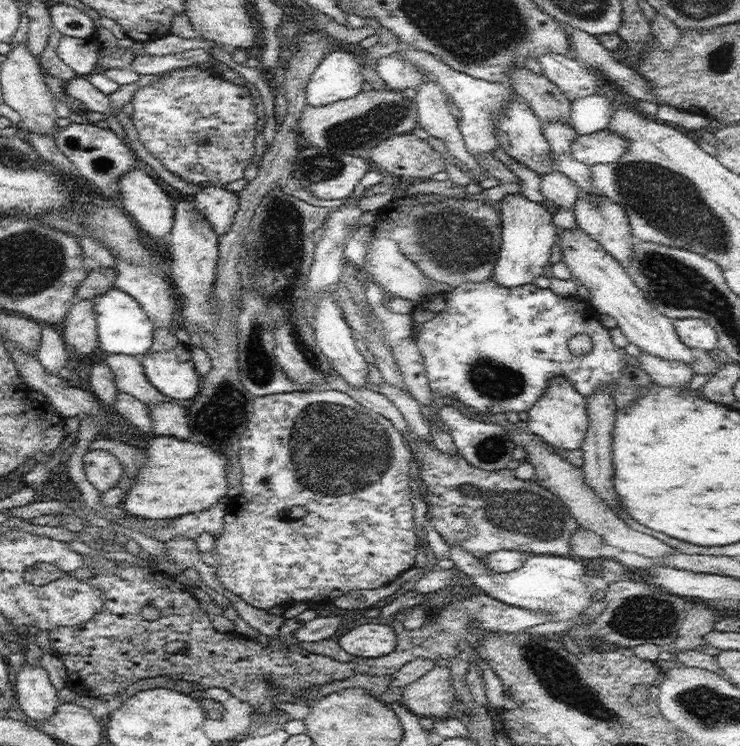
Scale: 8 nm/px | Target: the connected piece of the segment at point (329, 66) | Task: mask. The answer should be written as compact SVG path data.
M330 51L320 61L306 87L308 104L326 106L352 98L364 89L362 62L354 53Z

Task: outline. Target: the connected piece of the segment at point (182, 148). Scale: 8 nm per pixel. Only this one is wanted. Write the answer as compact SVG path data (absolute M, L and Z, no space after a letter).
M183 67L136 91L131 103L134 109L131 119L141 143L160 160L164 168L186 182L195 185L211 182L212 185L225 186L243 178L246 167L256 154L257 106L248 89L242 85L214 77L196 67Z

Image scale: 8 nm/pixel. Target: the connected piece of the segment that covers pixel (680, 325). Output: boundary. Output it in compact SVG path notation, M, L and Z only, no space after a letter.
M701 318L673 319L680 340L691 350L706 352L718 347L717 332Z

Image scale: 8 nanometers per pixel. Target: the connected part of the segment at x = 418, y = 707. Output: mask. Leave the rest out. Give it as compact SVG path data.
M445 662L437 663L428 674L404 687L400 699L412 714L438 721L451 716L454 700L456 691L452 687L451 672Z

